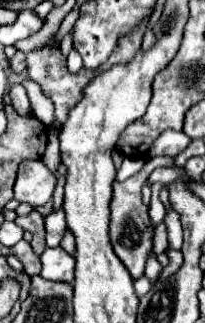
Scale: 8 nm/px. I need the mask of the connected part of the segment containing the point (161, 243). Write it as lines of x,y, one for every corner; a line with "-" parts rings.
161,223
161,225
155,227
155,253
161,255
161,253
165,253
167,247
169,247
169,243
167,243
167,231
165,231
165,225

